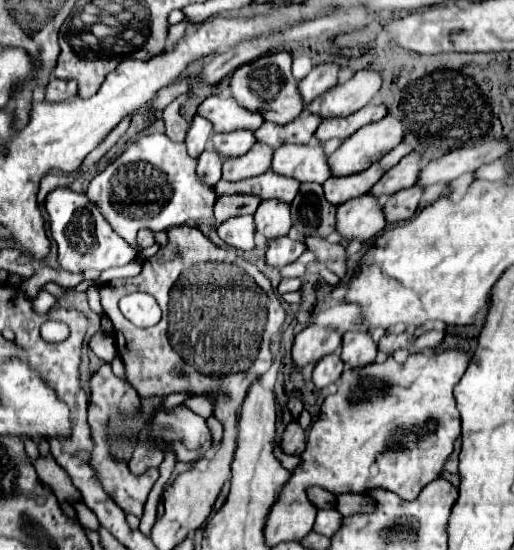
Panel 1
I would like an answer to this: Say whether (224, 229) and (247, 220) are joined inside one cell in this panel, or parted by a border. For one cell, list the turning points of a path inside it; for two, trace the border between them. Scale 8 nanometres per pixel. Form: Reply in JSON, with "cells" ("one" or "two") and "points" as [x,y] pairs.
{"cells":"one","points":[[235,226]]}

